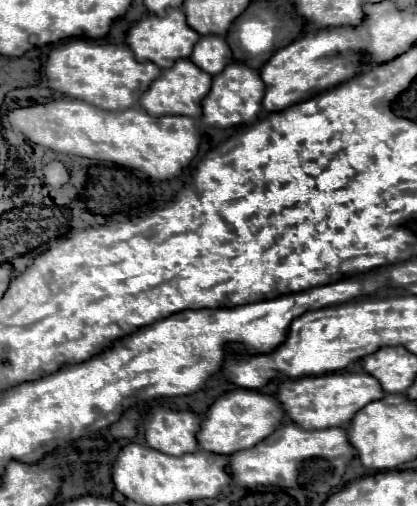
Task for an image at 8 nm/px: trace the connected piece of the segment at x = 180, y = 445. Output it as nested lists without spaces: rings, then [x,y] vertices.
[[[154,408],[146,424],[146,442],[150,448],[158,452],[182,456],[198,450],[196,446],[198,428],[200,420],[194,412]]]

